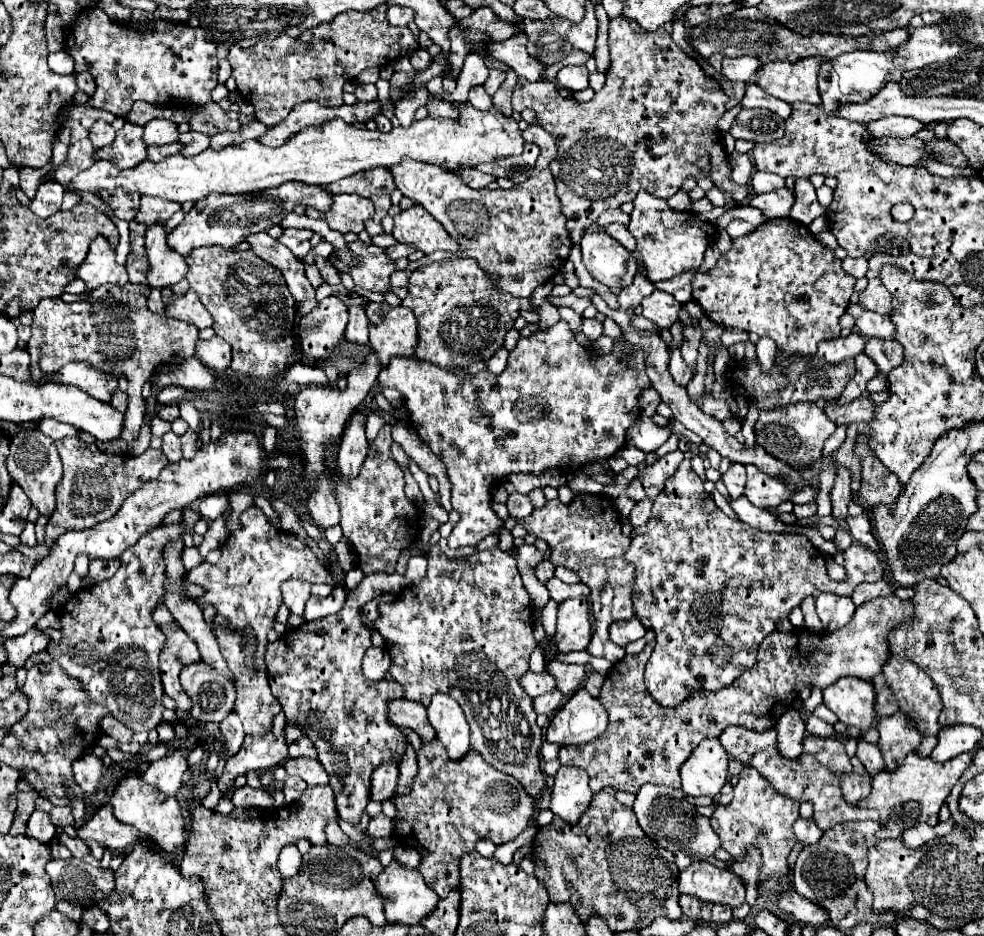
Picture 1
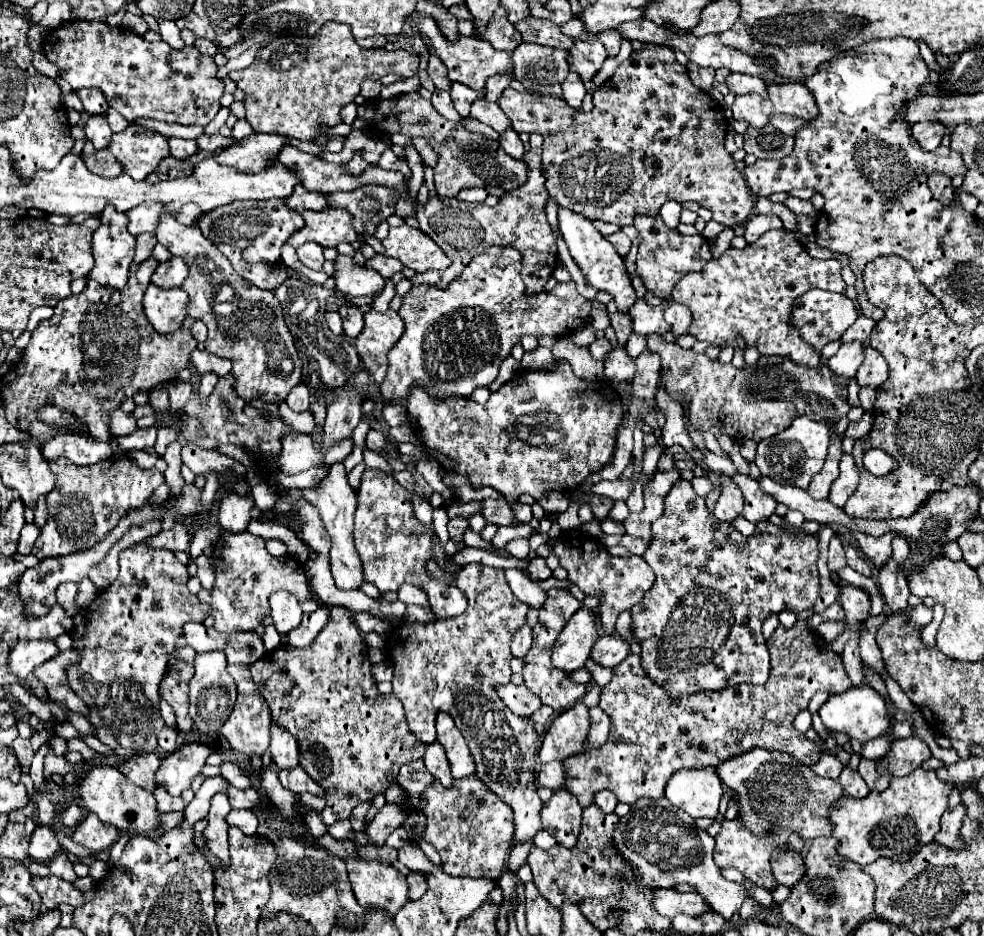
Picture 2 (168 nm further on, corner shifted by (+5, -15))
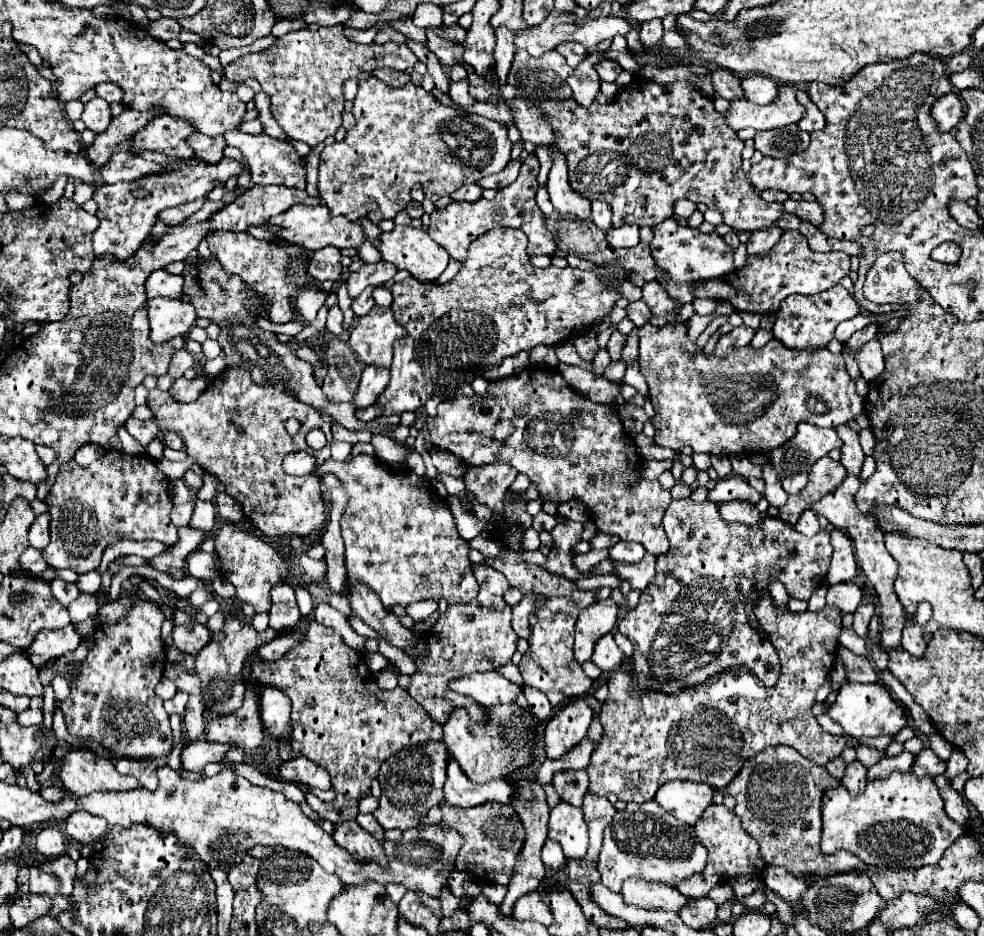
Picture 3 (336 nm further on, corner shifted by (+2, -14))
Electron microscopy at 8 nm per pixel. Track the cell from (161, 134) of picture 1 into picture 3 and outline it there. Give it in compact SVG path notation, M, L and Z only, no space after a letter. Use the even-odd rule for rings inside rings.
M191 134L187 138L187 144L193 148L195 156L201 158L203 162L215 164L215 162L219 162L219 158L223 158L225 142L223 142L221 136L211 138L211 136L203 136L203 134Z

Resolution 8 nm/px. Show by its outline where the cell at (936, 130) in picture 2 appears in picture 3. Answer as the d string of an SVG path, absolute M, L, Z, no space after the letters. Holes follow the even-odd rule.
M949 92L943 98L939 98L931 108L931 118L937 122L941 134L951 132L963 118L963 104L959 96L955 92Z

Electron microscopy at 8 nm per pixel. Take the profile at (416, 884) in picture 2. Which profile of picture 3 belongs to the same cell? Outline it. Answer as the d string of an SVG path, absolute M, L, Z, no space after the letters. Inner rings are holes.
M413 890L417 896L419 896L419 900L427 906L427 908L431 908L431 910L435 910L435 914L439 914L439 918L443 918L443 914L441 914L441 902L435 898L435 896L429 896L429 894L425 894L423 890Z

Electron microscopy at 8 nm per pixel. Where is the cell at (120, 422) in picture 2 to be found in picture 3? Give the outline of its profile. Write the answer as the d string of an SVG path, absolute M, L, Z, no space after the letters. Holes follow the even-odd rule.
M133 416L125 422L125 428L143 446L147 446L151 442L151 438L155 438L159 434L159 426L157 426L155 420L139 420L139 418L133 418Z

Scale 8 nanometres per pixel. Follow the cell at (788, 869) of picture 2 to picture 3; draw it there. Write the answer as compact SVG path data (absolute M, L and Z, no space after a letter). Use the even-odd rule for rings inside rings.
M771 746L743 764L743 770L731 780L727 792L737 800L735 814L741 818L743 828L759 842L767 864L783 866L803 880L827 880L849 870L867 870L867 864L851 852L829 856L819 848L823 794L839 784L841 782L831 778L825 768L813 766L791 746Z

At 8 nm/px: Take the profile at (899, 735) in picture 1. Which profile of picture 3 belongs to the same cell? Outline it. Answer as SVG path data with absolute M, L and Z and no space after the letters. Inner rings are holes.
M923 748L919 754L915 754L915 762L911 766L911 772L921 778L923 774L943 774L945 772L945 762L931 750L931 748Z

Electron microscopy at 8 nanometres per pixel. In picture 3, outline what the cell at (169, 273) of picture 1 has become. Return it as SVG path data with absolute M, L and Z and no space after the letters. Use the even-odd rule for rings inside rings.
M157 296L149 300L149 322L151 322L151 340L155 344L167 342L173 336L187 334L197 320L195 306L177 298Z

